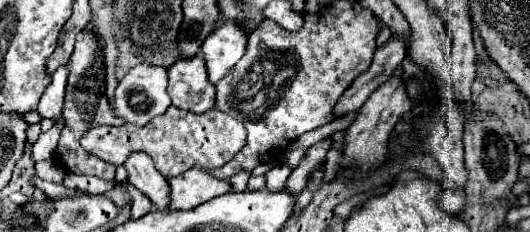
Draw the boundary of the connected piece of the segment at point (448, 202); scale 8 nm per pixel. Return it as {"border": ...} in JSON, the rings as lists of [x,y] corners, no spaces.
{"border":[[[463,189],[444,190],[438,199],[442,210],[457,214],[464,208],[466,194]]]}

